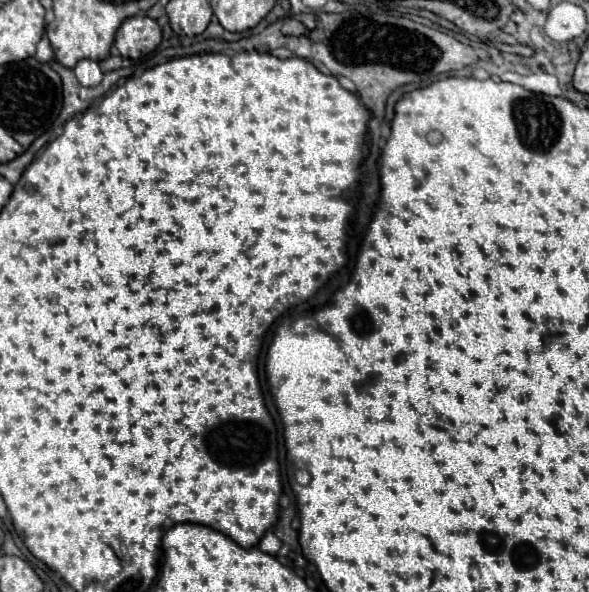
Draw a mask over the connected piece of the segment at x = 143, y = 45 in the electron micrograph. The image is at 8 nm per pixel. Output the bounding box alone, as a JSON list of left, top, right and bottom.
[114,16,162,60]

